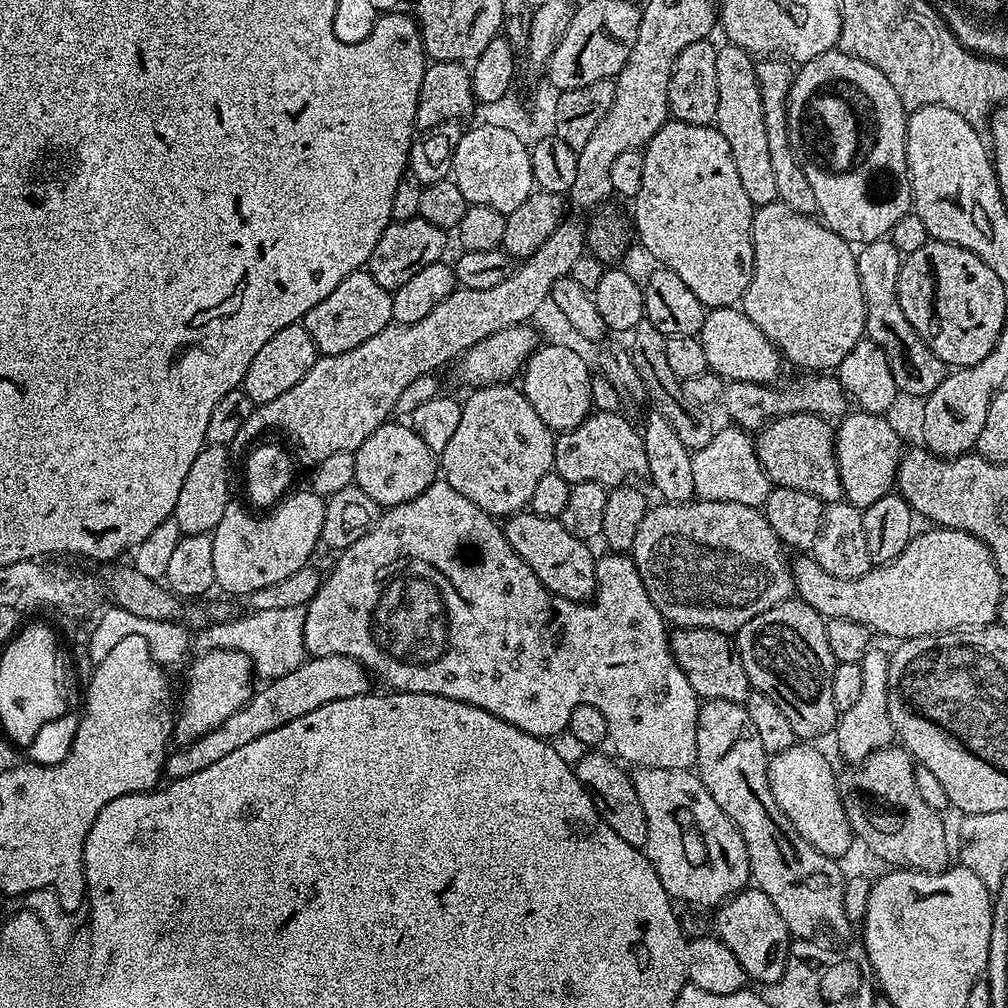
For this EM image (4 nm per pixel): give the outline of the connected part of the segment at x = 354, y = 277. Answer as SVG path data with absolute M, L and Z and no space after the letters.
M366 271L352 272L314 310L307 312L302 321L305 330L314 338L314 346L320 356L346 354L346 350L354 350L354 346L362 346L366 338L374 338L378 330L393 323L392 292L378 286L374 278Z

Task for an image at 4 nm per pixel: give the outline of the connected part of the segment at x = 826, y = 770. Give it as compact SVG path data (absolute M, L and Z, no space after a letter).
M797 742L794 746L790 746L790 750L782 750L769 759L770 790L774 794L774 802L778 802L778 806L782 810L782 814L786 814L786 818L790 818L790 822L796 827L798 834L802 834L802 838L806 838L806 842L810 842L810 846L814 846L814 850L833 858L839 858L845 854L847 847L852 842L852 827L840 801L837 769L832 769L831 762L818 749L812 747L816 746L808 742Z

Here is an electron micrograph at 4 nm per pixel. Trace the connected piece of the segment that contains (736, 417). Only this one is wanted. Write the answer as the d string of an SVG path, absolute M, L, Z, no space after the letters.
M800 374L797 380L783 384L773 386L772 384L731 381L722 392L722 404L724 400L724 408L728 411L729 418L732 419L729 421L744 430L759 430L765 427L769 420L775 420L777 416L817 412L819 416L825 418L833 418L832 416L840 418L849 411L849 397L835 375Z

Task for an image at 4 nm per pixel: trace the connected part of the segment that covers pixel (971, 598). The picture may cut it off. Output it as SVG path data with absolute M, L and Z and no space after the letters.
M932 526L929 529L929 532L917 531L898 558L873 566L857 580L834 578L834 574L826 574L826 570L822 570L811 555L797 555L797 560L794 560L795 595L828 620L853 620L865 624L873 633L893 636L896 642L919 636L939 636L942 632L967 630L993 623L1000 611L1002 581L992 551L984 545L983 540L957 528Z

